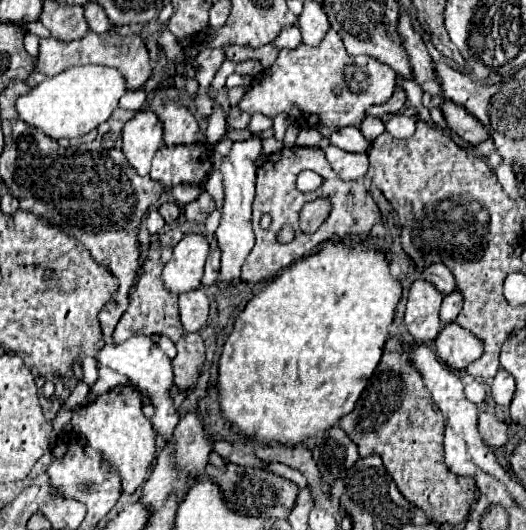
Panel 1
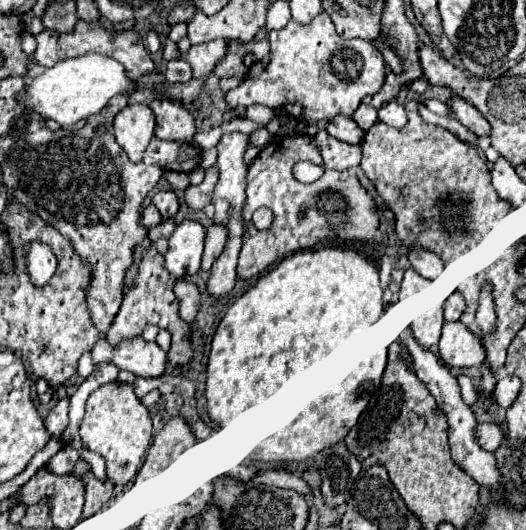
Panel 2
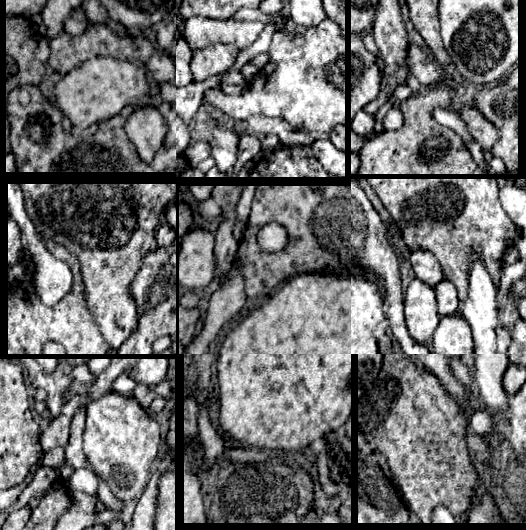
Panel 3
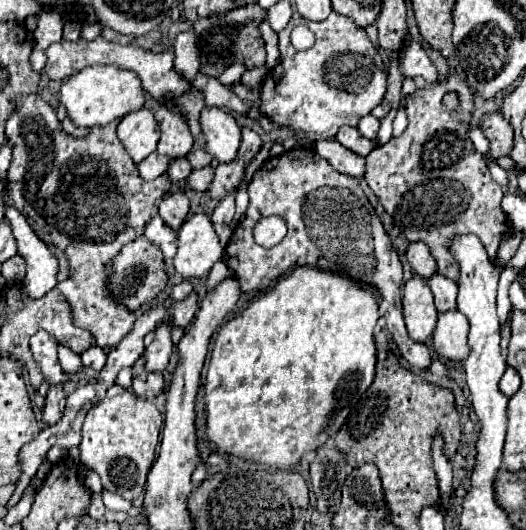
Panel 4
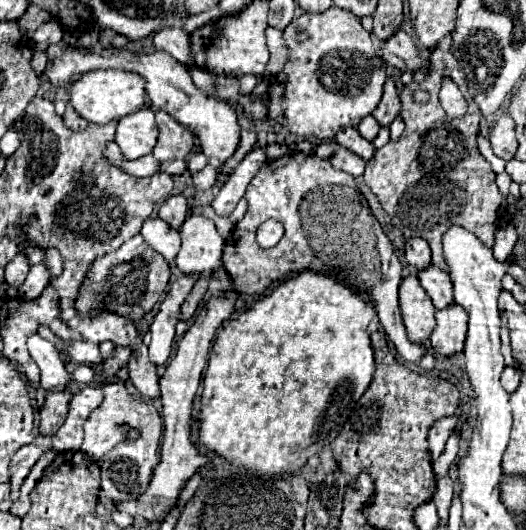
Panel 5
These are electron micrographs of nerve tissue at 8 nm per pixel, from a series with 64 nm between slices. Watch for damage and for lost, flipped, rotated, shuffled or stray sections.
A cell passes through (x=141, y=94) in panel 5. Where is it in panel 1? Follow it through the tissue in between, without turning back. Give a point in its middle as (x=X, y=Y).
(x=71, y=106)

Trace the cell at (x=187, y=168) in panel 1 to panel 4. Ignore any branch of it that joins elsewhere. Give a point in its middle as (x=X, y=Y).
(x=152, y=168)

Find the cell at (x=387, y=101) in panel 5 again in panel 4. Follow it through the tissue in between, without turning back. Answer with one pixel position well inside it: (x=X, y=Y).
(x=394, y=94)

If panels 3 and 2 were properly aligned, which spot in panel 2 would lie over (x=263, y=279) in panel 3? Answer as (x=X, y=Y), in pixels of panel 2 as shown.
(x=255, y=262)

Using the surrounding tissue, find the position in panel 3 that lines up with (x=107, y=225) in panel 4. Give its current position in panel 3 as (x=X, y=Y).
(x=115, y=232)

